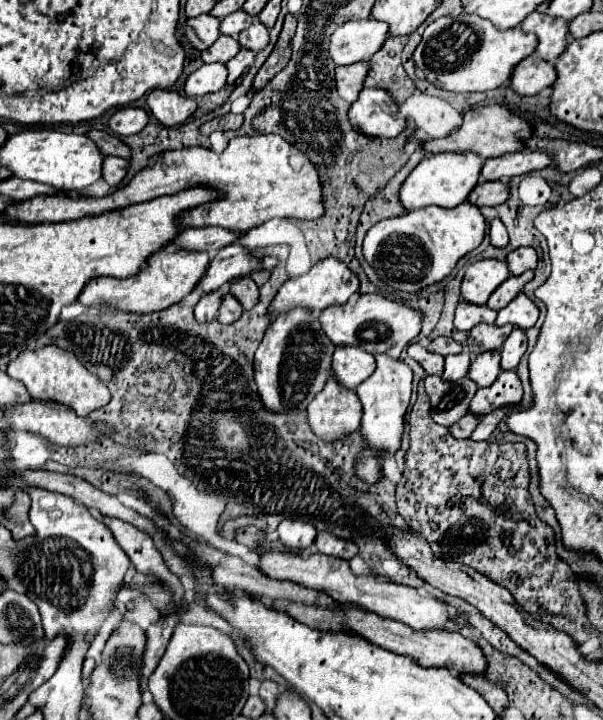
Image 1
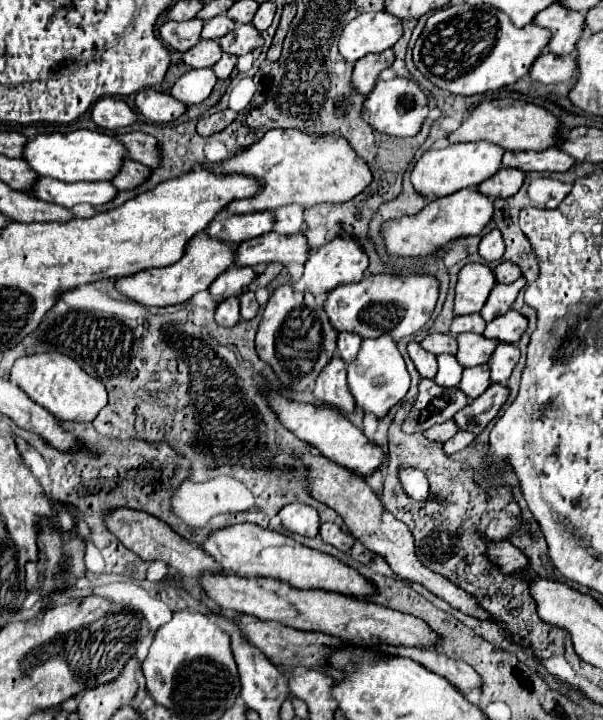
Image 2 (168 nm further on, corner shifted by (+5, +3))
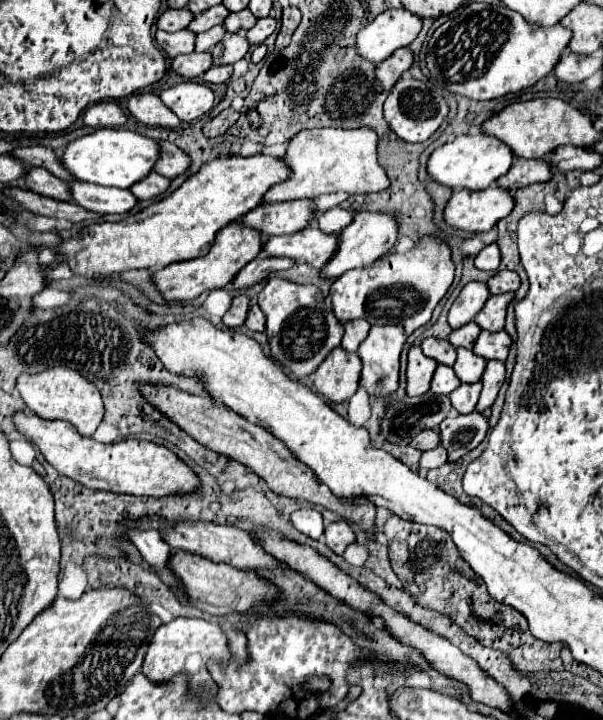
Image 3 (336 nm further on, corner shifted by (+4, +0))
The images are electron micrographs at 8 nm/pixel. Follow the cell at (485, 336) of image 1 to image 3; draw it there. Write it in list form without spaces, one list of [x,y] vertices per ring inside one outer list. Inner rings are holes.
[[[457,349],[457,361],[453,365],[455,375],[461,379],[461,383],[477,383],[485,371],[485,359],[479,359],[469,349]]]

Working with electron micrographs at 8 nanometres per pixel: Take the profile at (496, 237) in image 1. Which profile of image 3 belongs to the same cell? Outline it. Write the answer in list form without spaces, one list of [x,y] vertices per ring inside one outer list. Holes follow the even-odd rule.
[[[497,243],[487,245],[487,247],[475,257],[475,267],[481,269],[481,271],[497,271],[497,269],[499,269],[499,263],[501,263],[501,253],[499,253]]]

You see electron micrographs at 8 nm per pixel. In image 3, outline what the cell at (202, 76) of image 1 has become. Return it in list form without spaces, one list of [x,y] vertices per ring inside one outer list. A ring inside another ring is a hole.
[[[185,81],[161,91],[161,101],[183,121],[195,121],[213,107],[213,91],[195,81]]]

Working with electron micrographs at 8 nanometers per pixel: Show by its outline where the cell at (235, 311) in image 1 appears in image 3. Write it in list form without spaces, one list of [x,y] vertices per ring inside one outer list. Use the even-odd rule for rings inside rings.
[[[237,295],[237,297],[233,299],[231,309],[223,315],[223,323],[225,323],[229,329],[241,327],[241,325],[245,323],[245,319],[247,319],[249,307],[251,307],[251,299],[249,299],[249,295]]]

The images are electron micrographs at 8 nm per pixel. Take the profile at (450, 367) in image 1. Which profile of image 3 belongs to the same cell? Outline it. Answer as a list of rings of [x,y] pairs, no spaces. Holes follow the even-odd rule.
[[[439,365],[435,375],[433,375],[433,379],[431,379],[431,391],[439,393],[439,395],[449,395],[459,385],[461,385],[461,381],[453,373],[453,369],[447,367],[447,365]]]

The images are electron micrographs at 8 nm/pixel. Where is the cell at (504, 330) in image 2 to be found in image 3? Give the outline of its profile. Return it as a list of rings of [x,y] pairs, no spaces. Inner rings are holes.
[[[481,331],[473,353],[483,357],[485,361],[505,361],[507,353],[509,353],[509,345],[511,345],[511,337],[505,331],[499,333],[489,333],[489,331]]]

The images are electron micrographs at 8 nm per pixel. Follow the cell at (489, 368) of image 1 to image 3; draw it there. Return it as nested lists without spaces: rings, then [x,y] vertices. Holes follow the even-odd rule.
[[[481,383],[457,387],[457,391],[453,391],[449,395],[449,399],[453,403],[453,409],[457,413],[461,413],[461,415],[475,411],[475,405],[477,405],[477,399],[479,399],[479,391],[481,391]]]

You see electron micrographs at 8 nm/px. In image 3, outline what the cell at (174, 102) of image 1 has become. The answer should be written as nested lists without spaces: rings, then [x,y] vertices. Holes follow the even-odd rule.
[[[137,93],[129,99],[127,103],[129,113],[149,125],[149,127],[165,127],[165,129],[175,129],[181,125],[181,121],[177,119],[177,115],[173,115],[173,111],[169,111],[163,101],[153,95],[153,93]]]

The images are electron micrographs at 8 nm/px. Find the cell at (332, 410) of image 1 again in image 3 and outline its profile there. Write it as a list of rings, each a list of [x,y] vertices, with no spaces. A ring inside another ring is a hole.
[[[337,347],[317,367],[315,387],[325,399],[333,403],[341,403],[357,391],[359,373],[361,373],[359,355],[341,351],[341,347]]]

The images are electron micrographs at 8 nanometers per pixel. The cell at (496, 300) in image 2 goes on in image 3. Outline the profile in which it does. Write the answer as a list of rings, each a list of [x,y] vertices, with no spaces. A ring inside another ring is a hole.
[[[501,293],[501,295],[491,295],[485,303],[485,307],[477,313],[475,323],[481,329],[487,331],[503,331],[505,325],[505,313],[507,313],[507,305],[513,299],[513,293]]]

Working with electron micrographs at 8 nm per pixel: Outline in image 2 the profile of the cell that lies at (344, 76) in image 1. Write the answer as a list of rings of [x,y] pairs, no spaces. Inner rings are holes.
[[[384,50],[380,54],[368,54],[360,60],[356,60],[354,70],[352,70],[352,86],[356,88],[356,92],[362,92],[364,96],[368,92],[372,92],[378,72],[388,68],[392,62],[394,62],[392,50]]]

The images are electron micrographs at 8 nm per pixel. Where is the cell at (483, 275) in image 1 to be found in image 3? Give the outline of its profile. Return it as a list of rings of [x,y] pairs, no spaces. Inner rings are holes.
[[[479,281],[467,283],[449,309],[447,321],[449,321],[451,329],[459,329],[465,323],[469,323],[481,311],[481,307],[485,305],[487,299],[489,299],[489,291],[487,291],[485,283],[479,283]]]

